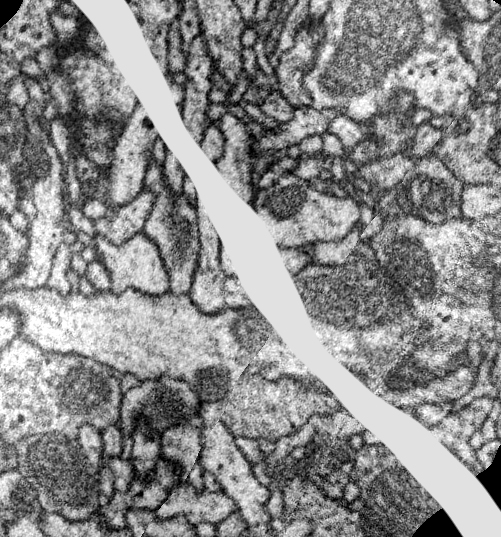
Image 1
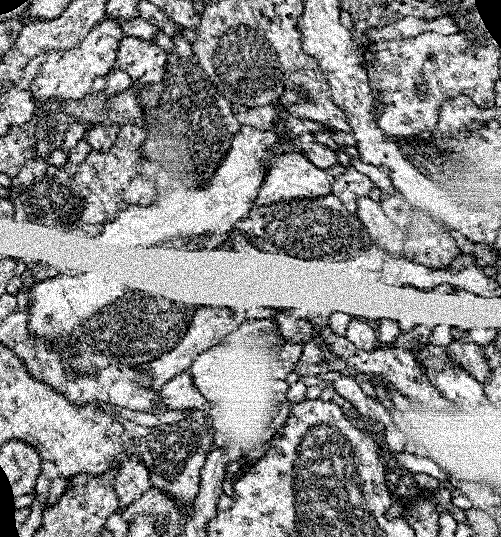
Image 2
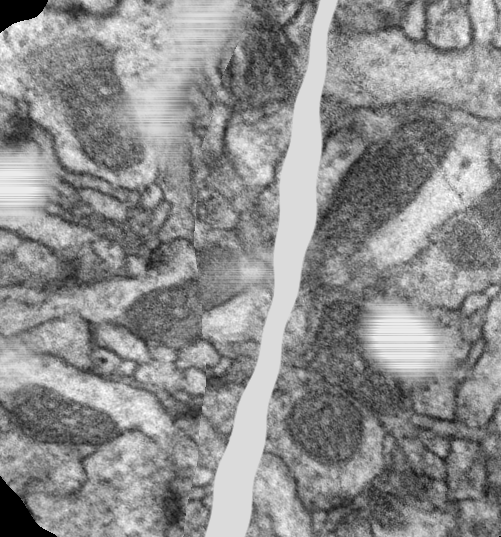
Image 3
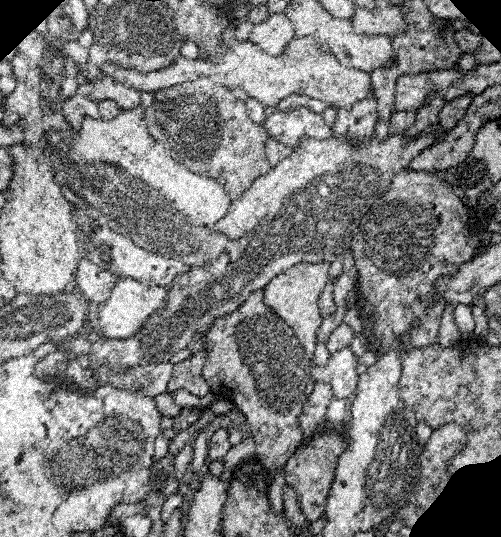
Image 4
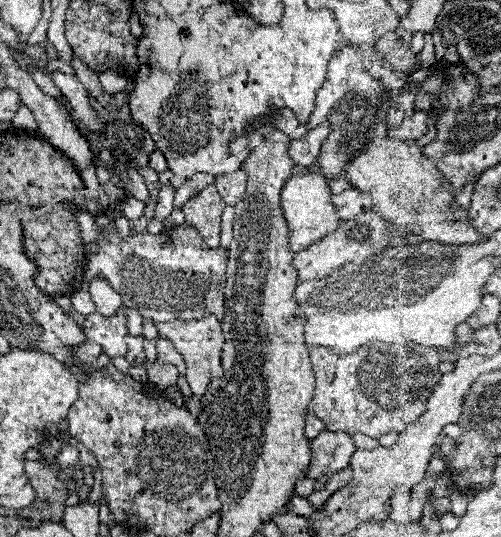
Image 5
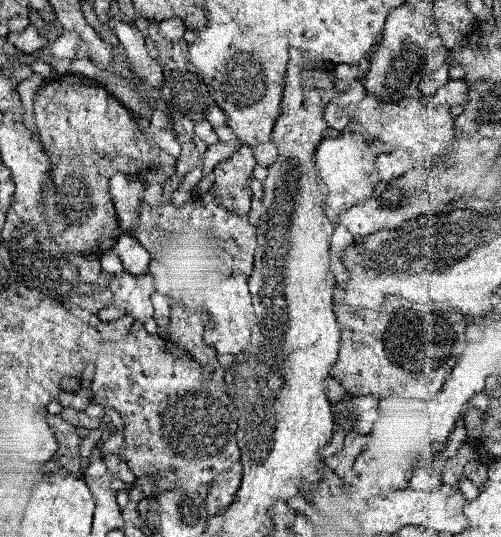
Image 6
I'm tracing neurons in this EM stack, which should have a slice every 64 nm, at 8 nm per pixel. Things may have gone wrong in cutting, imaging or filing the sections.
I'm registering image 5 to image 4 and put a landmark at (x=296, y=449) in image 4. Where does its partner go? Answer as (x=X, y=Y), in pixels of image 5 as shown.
(x=81, y=244)

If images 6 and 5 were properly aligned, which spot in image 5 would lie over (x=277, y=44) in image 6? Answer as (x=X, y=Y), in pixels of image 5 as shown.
(x=220, y=90)

